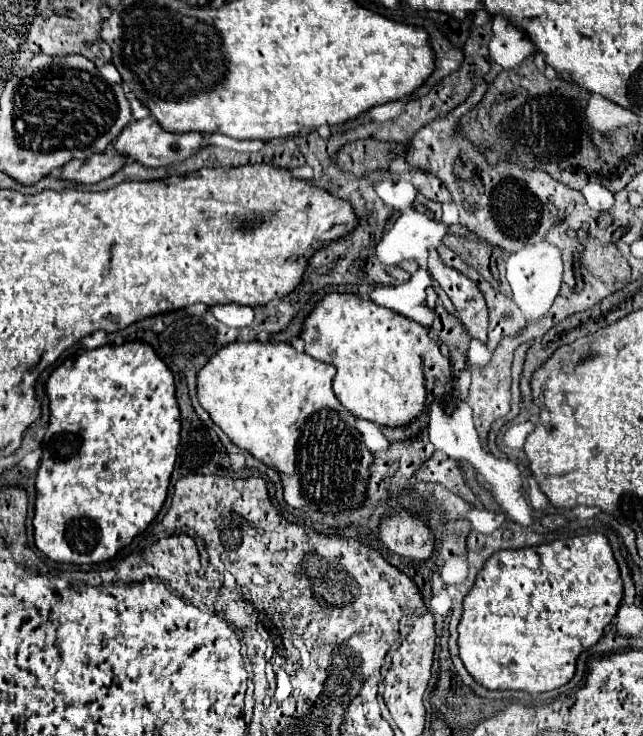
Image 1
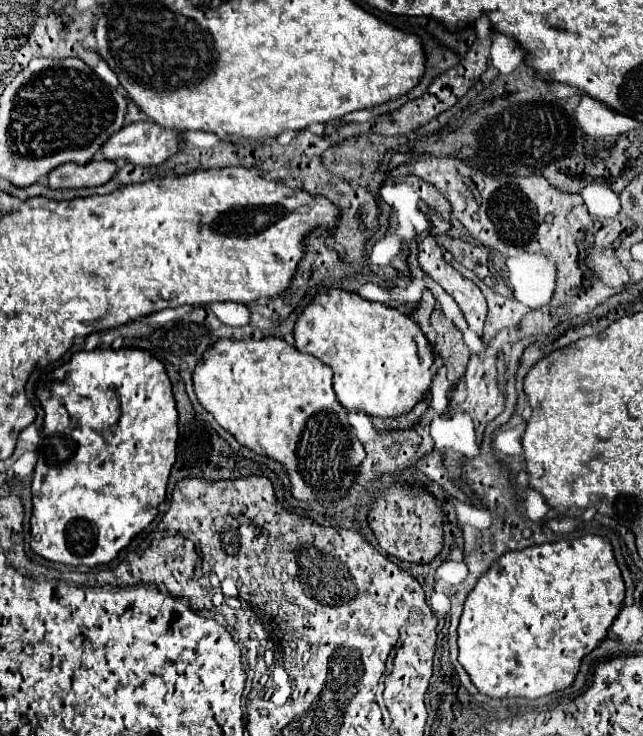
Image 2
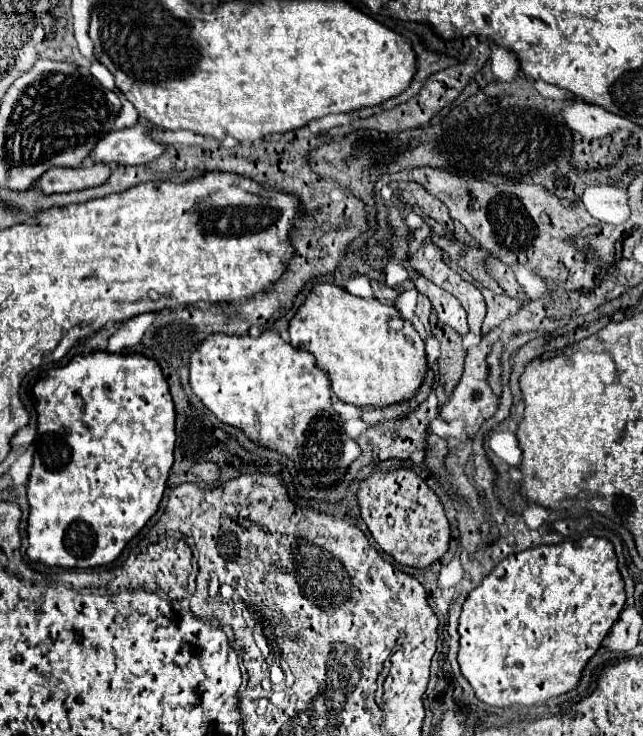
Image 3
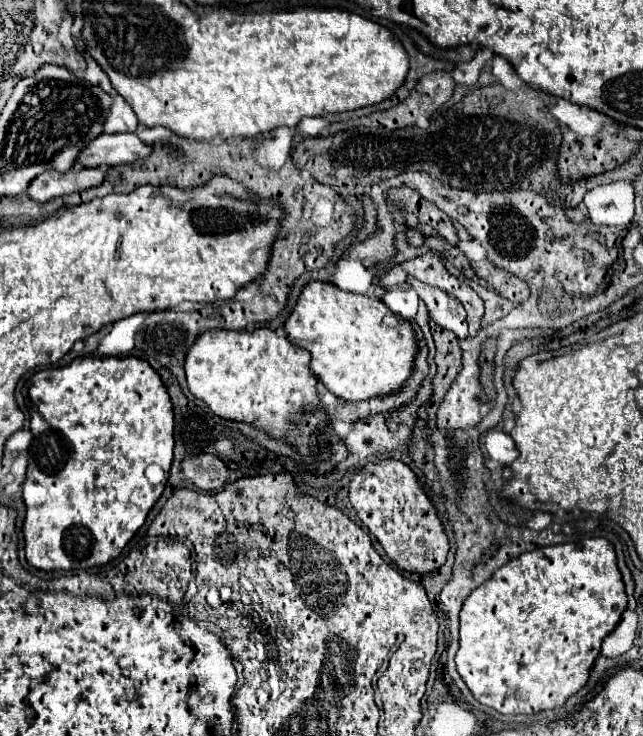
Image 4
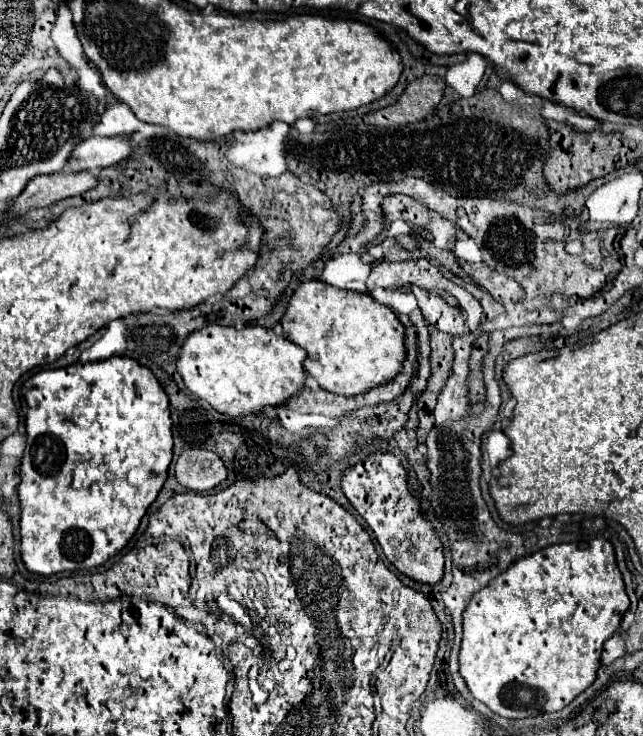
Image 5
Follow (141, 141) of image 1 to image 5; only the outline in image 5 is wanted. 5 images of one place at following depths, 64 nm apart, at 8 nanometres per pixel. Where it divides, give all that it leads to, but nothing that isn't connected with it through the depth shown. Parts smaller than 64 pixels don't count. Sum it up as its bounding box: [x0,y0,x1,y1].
[68,138,132,174]

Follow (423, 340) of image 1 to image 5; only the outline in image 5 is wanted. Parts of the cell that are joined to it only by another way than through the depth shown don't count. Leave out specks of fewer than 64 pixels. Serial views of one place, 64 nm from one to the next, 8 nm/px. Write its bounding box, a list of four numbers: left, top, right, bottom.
[280,280,404,396]

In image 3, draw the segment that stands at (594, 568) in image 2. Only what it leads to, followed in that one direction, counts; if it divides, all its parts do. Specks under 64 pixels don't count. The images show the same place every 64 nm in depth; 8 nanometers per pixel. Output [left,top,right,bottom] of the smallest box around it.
[458,536,626,706]

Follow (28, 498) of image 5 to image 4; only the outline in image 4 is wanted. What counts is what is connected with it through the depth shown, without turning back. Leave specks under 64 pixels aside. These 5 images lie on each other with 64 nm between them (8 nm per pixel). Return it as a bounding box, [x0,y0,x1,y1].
[22,356,174,572]

